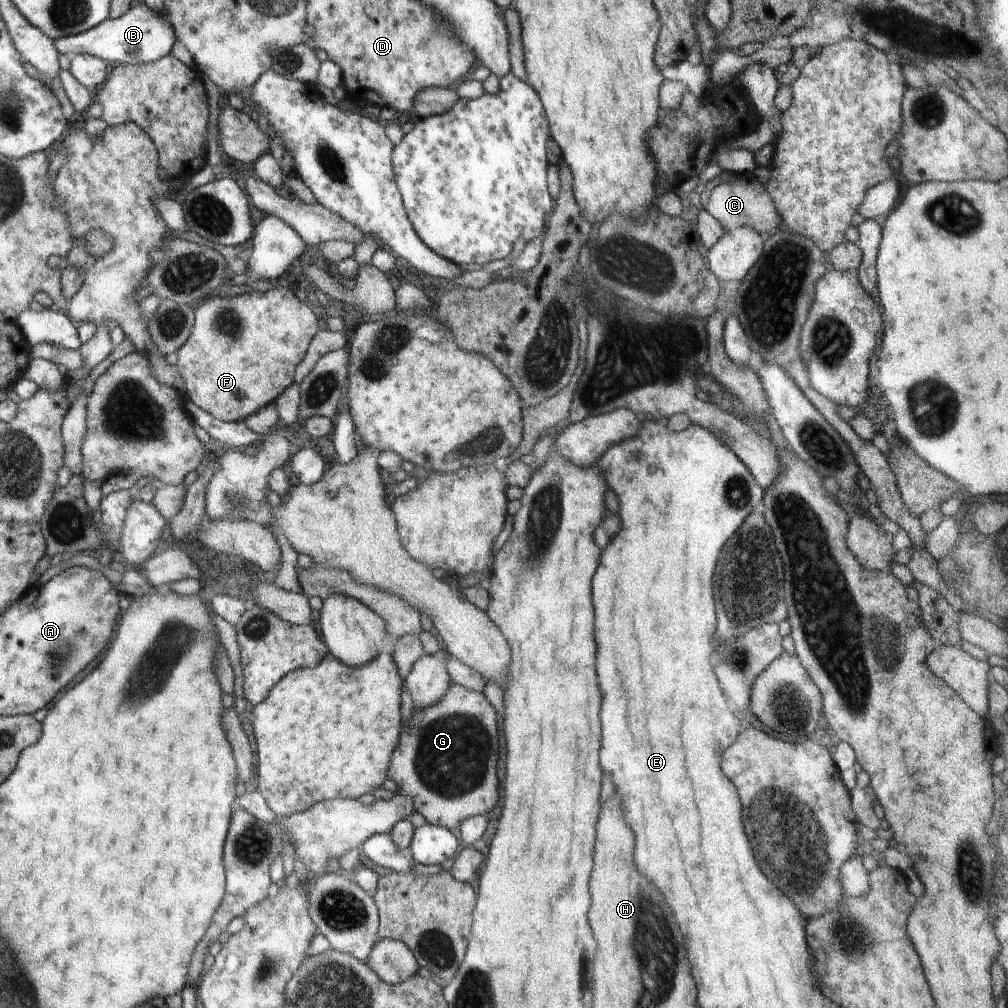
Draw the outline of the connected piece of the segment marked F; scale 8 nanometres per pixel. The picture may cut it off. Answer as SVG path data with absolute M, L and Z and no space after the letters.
M276 284L275 287L270 288L270 290L263 290L262 287L259 287L254 292L246 292L245 294L240 294L230 299L221 298L214 294L210 298L197 304L194 307L194 312L195 320L191 334L188 336L186 343L178 350L178 362L176 362L175 366L184 380L184 395L186 399L192 402L197 408L210 414L213 418L228 423L244 421L248 416L260 411L260 408L274 403L282 395L282 392L294 383L293 375L295 374L295 369L304 359L309 345L312 343L314 336L319 332L320 326L322 325L322 317L315 309L306 303L300 302L295 292L279 284Z

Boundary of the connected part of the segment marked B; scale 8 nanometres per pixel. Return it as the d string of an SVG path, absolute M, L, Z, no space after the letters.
M140 4L140 6L130 6L123 16L116 19L108 18L89 31L57 39L54 45L59 54L70 57L76 54L88 54L106 60L113 66L121 63L136 65L154 63L167 56L171 53L176 38L173 27L158 11L150 9L146 4Z

